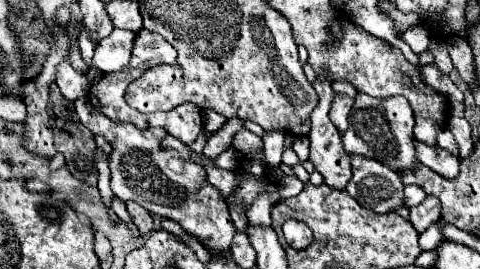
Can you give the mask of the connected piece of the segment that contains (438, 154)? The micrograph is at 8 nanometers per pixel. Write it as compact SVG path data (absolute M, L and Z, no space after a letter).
M416 142L416 154L418 154L418 160L430 170L434 170L436 174L446 178L458 176L460 160L448 150L442 150L440 146L426 146L422 142Z

